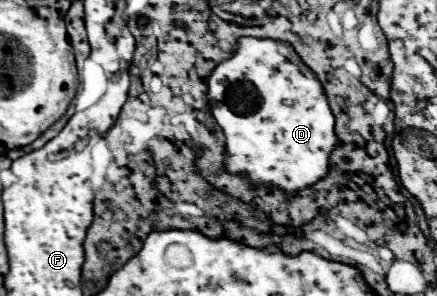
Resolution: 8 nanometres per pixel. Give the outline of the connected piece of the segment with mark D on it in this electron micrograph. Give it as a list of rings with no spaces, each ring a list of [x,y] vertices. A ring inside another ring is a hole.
[[[255,37],[239,39],[239,49],[229,63],[215,67],[209,79],[209,103],[211,115],[217,119],[227,139],[227,171],[247,173],[253,185],[275,185],[287,191],[287,195],[293,195],[295,191],[309,187],[327,175],[329,153],[339,143],[333,131],[335,117],[329,109],[321,83],[313,75],[303,75],[299,65],[287,61],[283,55],[283,43]],[[241,157],[249,157],[245,161],[251,167],[241,167]]]

